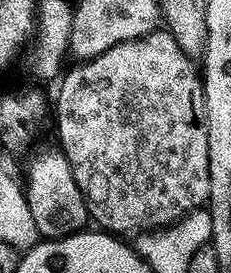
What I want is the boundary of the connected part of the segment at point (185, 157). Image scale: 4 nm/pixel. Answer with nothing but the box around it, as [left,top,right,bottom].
[53,29,209,237]

